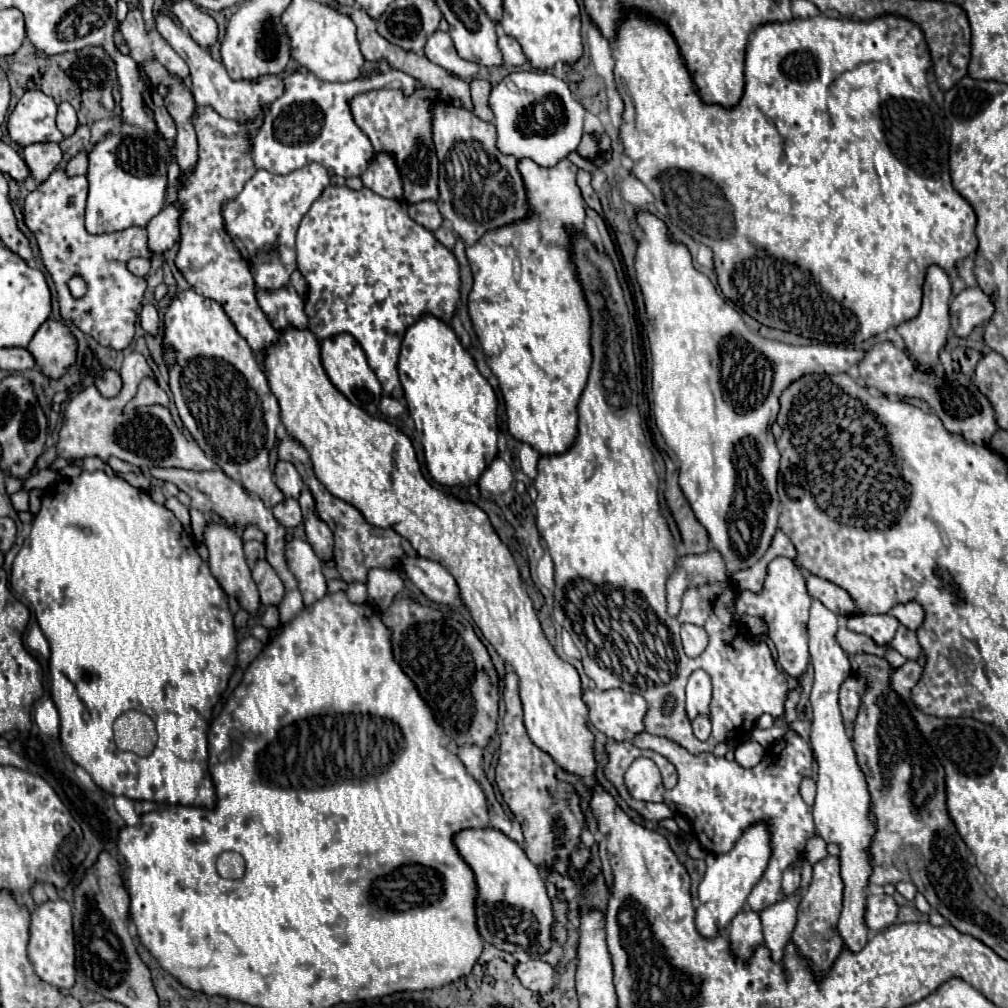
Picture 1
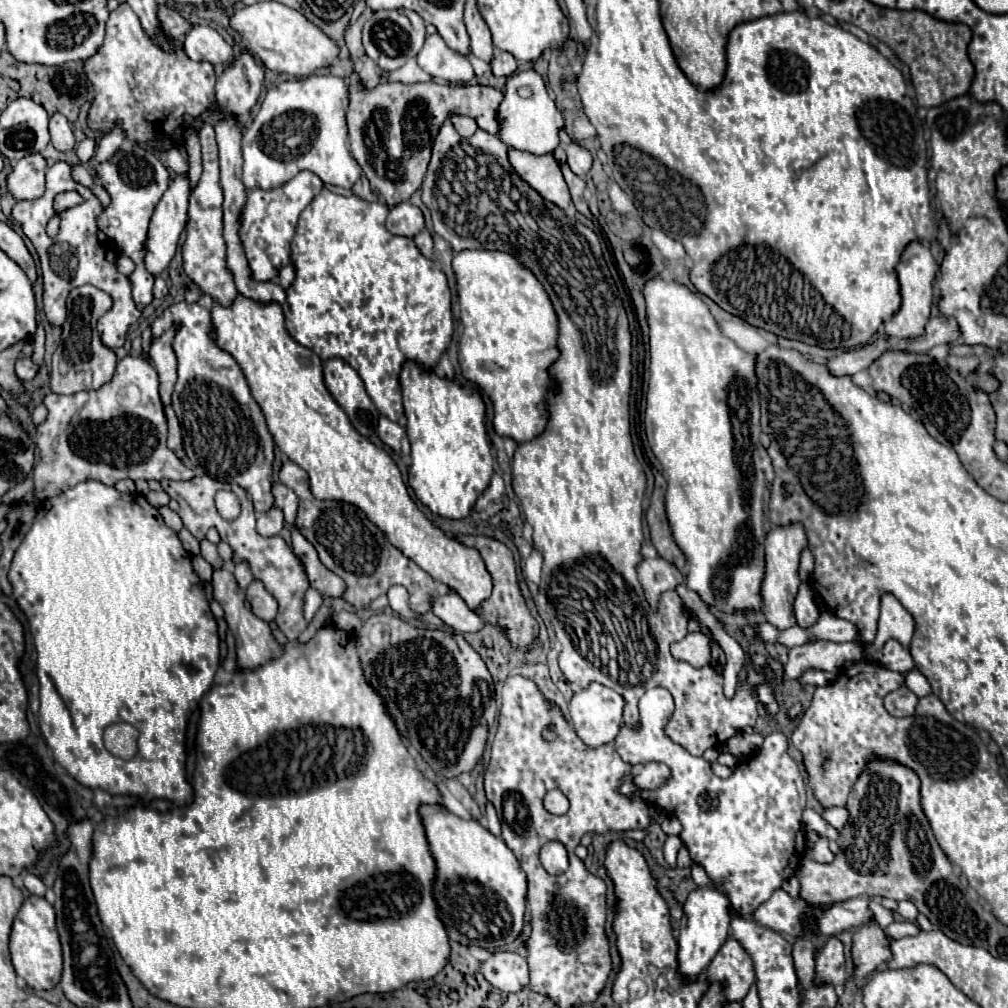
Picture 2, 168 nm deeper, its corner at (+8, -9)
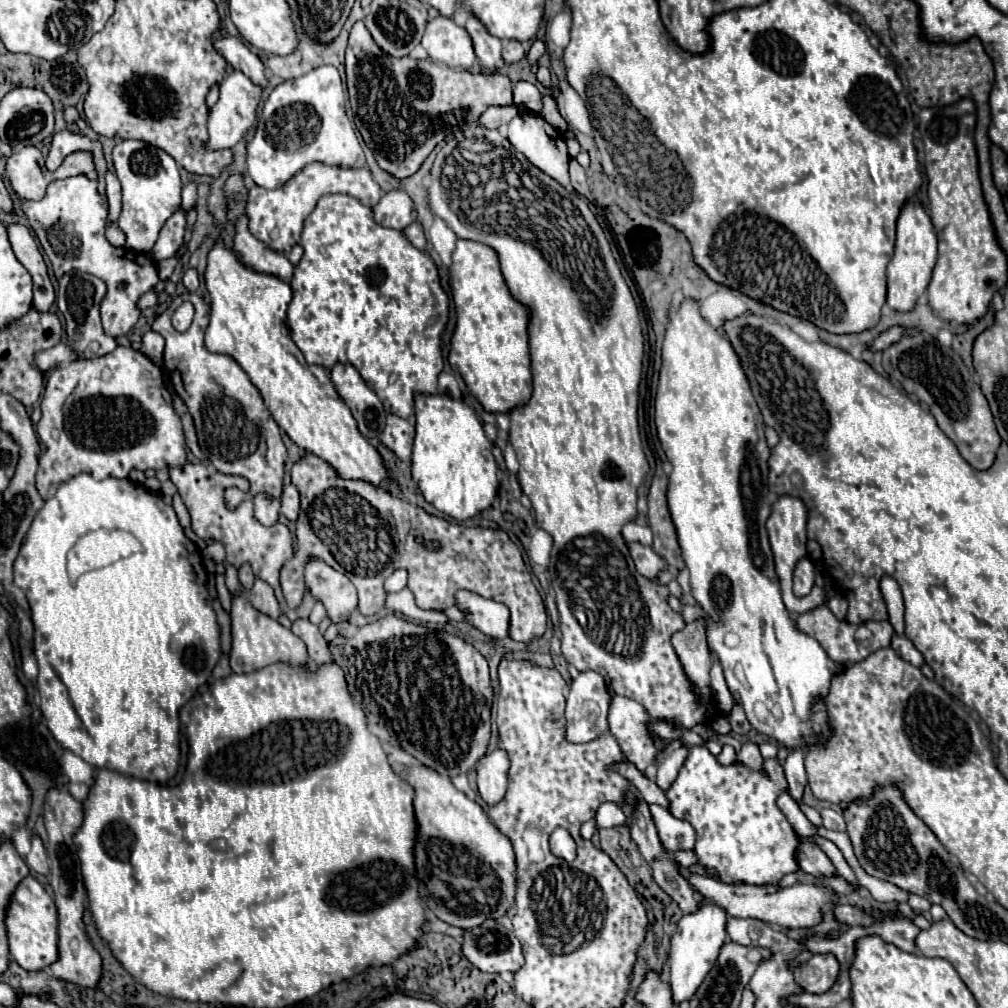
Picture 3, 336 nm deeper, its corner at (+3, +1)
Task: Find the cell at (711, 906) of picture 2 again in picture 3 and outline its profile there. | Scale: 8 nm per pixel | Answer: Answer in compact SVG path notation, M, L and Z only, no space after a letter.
M702 902L698 912L686 914L678 922L678 930L670 940L670 990L674 1004L682 1004L694 996L710 968L714 966L718 952L726 938L726 912L716 904Z

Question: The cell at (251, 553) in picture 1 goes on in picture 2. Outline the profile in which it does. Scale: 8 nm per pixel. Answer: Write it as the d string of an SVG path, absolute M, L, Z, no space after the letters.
M239 562L235 564L235 578L239 582L239 586L245 590L249 586L249 582L253 580L253 574L251 574L251 568L247 562Z

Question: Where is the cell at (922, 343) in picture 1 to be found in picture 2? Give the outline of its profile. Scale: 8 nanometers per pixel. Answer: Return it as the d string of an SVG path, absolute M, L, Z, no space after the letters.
M911 242L907 246L907 250L901 256L901 262L897 266L897 276L899 276L899 286L901 286L901 310L889 320L885 322L885 332L891 338L897 340L917 340L921 336L925 336L925 326L931 318L931 306L935 300L935 276L937 276L937 262L933 260L929 246L921 244L921 242Z

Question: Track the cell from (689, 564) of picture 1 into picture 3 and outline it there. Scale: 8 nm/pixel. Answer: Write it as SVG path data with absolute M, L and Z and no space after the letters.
M628 542L628 548L630 548L630 556L636 564L636 570L642 576L654 580L658 576L658 572L666 568L666 562L650 546L642 546L638 542Z

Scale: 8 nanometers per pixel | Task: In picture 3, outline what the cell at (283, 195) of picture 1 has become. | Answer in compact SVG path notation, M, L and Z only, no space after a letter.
M314 162L306 166L300 174L288 180L282 188L266 190L256 184L248 188L246 216L250 234L268 244L270 248L278 248L278 252L290 252L294 244L300 242L304 220L316 208L316 202L326 194L348 194L360 200L364 206L374 206L380 200L380 186L374 182L368 168L346 168L346 166L326 166L322 162Z

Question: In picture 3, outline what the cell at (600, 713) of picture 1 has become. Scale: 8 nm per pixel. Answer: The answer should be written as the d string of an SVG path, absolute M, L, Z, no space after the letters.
M580 672L566 698L566 740L590 742L604 734L606 712L610 704L610 690L598 672Z

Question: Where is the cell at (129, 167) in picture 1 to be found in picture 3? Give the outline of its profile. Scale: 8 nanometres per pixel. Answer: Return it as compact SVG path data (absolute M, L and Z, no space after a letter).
M122 140L112 150L112 162L116 168L116 176L122 184L122 214L118 220L118 228L126 234L126 246L138 252L148 252L164 222L180 210L180 192L182 180L178 166L172 156L164 150L150 146L142 140Z

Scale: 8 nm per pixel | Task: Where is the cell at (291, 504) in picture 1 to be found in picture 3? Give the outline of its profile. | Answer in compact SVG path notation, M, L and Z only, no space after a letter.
M268 494L254 496L254 516L260 524L264 524L264 526L276 524L278 514L280 514L280 502L276 498L270 498Z

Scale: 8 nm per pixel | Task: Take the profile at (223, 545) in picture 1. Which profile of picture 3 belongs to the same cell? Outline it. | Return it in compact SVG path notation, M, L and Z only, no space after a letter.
M236 596L232 600L232 650L230 650L230 666L236 674L254 672L260 668L266 668L276 662L286 662L292 666L306 666L308 664L308 652L306 644L292 634L292 630L280 626L278 620L272 620L270 616L258 612L254 606L250 606L242 596Z

